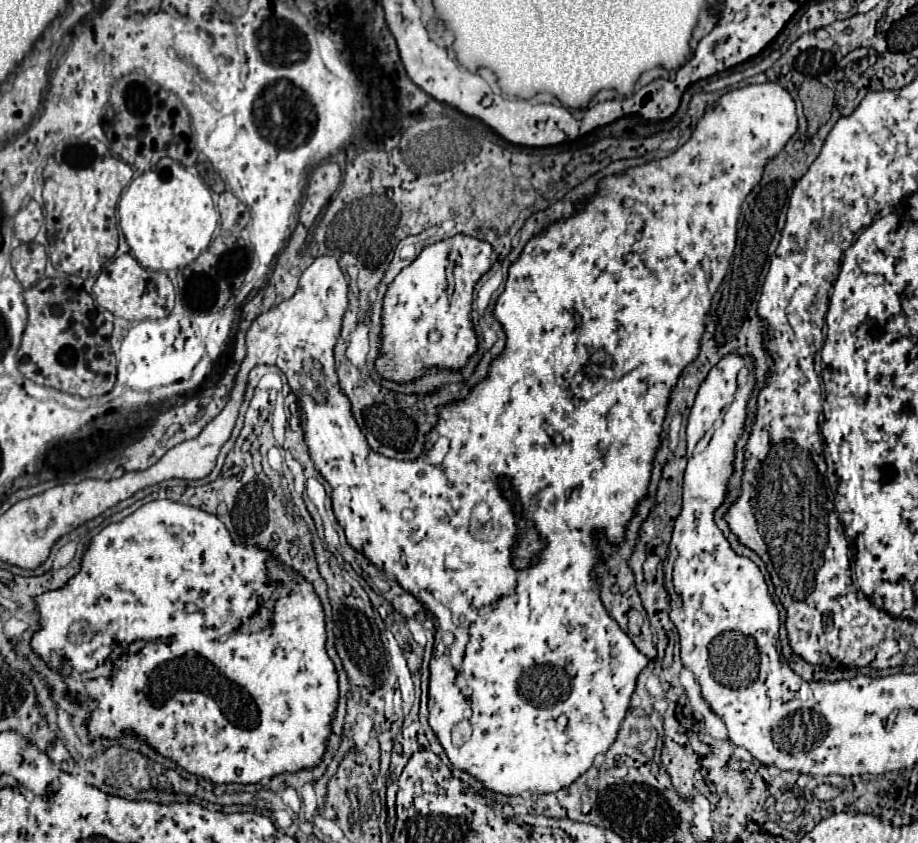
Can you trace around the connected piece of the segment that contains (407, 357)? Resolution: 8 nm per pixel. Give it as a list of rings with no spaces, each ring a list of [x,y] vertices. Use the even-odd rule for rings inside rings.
[[[456,235],[428,245],[414,263],[410,263],[396,275],[396,279],[388,285],[388,291],[384,295],[380,355],[374,361],[374,367],[382,379],[394,383],[412,383],[432,367],[440,367],[444,371],[462,371],[468,365],[470,357],[478,351],[478,337],[470,319],[472,295],[474,285],[490,269],[490,255],[490,243],[470,235]],[[430,333],[438,335],[436,341],[430,339]]]

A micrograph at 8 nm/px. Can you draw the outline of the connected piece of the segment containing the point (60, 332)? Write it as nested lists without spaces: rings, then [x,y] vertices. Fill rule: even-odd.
[[[64,277],[42,279],[30,289],[24,291],[24,299],[28,305],[28,325],[22,335],[22,345],[18,349],[20,371],[34,383],[52,387],[78,397],[100,397],[106,395],[116,381],[116,357],[110,347],[112,323],[104,319],[94,299],[82,289],[72,285]]]

